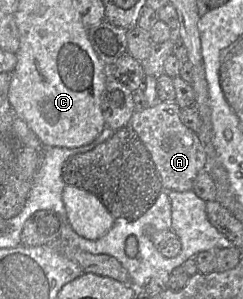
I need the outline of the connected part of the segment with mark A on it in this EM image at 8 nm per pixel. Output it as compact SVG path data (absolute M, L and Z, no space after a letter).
M158 101L143 110L136 110L130 126L142 140L160 174L166 190L192 190L196 176L208 167L208 158L197 133L186 127L176 101Z

